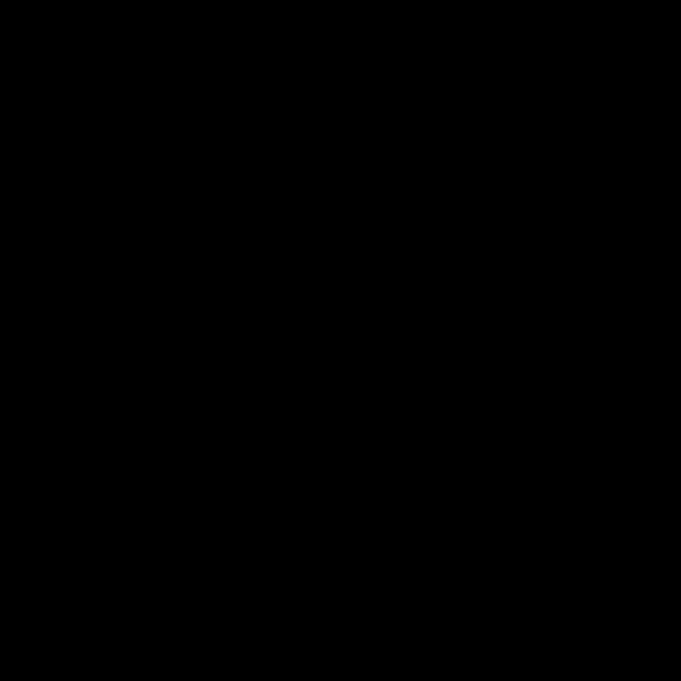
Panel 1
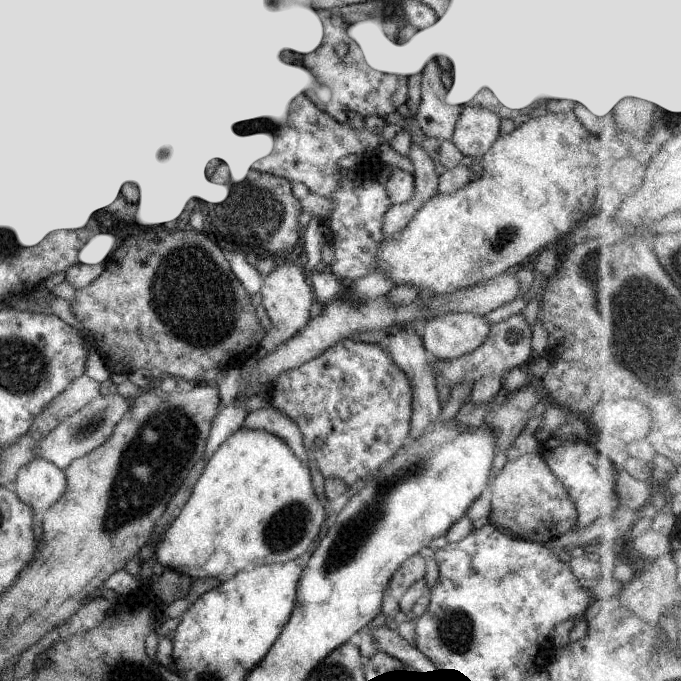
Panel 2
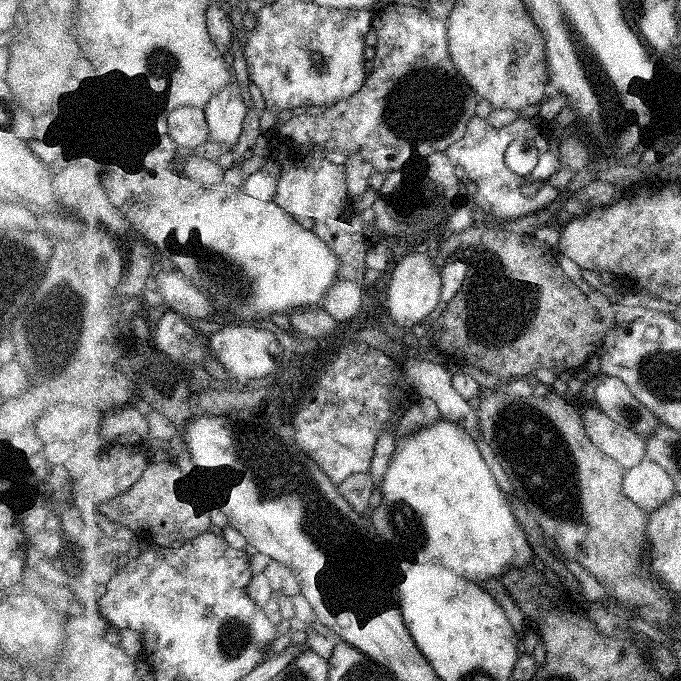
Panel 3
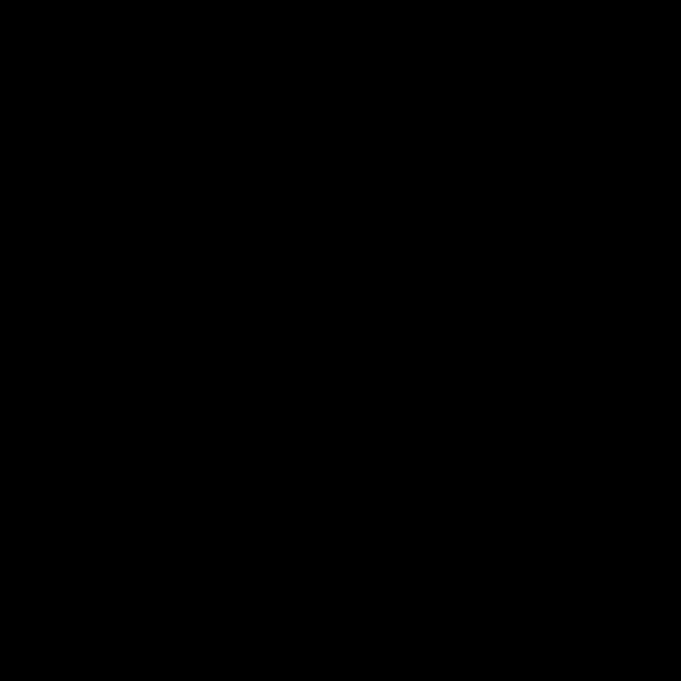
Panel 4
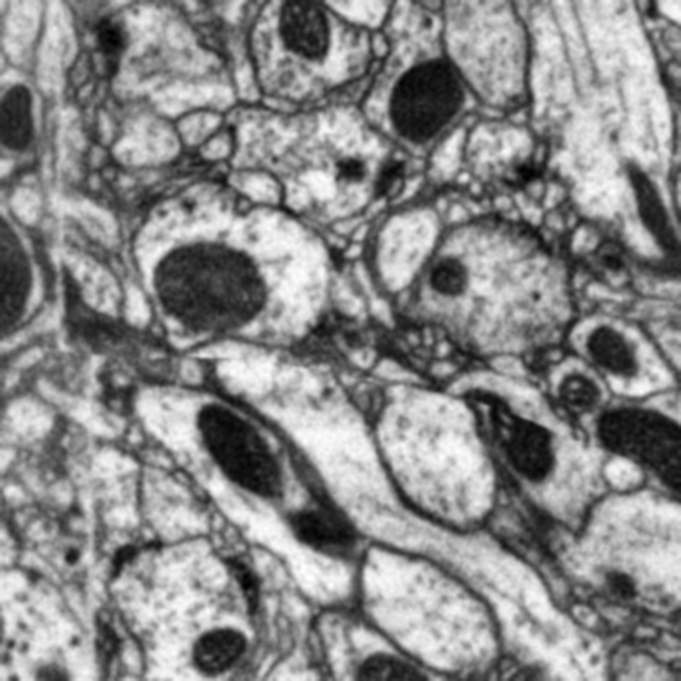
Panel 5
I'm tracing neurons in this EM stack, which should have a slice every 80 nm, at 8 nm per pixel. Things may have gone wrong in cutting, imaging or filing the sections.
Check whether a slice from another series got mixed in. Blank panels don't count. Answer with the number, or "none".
none

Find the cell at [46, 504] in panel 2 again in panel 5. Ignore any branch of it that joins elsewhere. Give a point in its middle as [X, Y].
[624, 475]

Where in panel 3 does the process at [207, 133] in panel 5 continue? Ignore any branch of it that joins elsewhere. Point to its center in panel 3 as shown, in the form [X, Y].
[188, 127]

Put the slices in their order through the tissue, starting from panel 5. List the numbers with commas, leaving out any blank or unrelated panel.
5, 3, 2

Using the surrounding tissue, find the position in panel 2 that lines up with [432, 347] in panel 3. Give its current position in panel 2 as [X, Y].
[264, 343]

